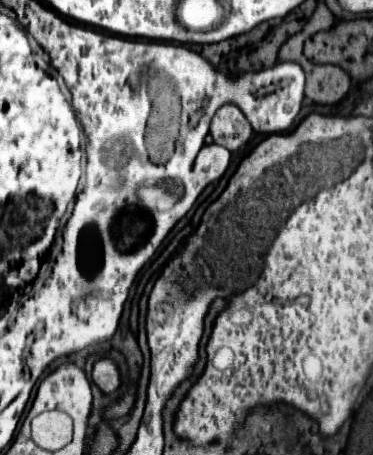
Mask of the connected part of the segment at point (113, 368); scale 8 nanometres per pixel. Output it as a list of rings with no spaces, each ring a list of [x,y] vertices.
[[[102,358],[94,364],[92,380],[102,388],[102,392],[114,392],[116,388],[122,385],[122,378],[117,364],[108,358]]]

